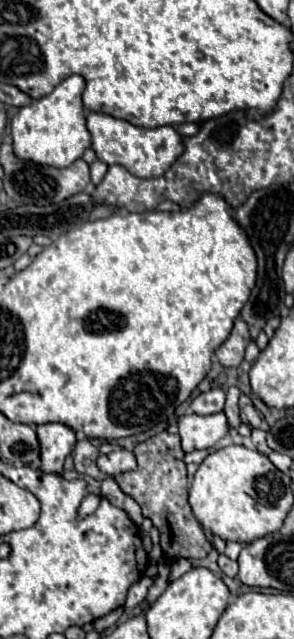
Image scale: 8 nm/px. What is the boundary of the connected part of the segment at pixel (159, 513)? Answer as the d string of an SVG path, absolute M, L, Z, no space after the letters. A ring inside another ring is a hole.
M166 431L158 433L144 443L138 443L134 449L134 455L136 455L138 467L134 471L120 473L114 479L118 481L120 489L126 495L138 501L144 517L152 519L154 527L158 527L164 555L168 559L206 557L212 545L206 541L200 529L200 523L194 519L192 509L188 505L188 477L186 477L186 465L182 461L184 453L180 449L178 435L168 435Z

